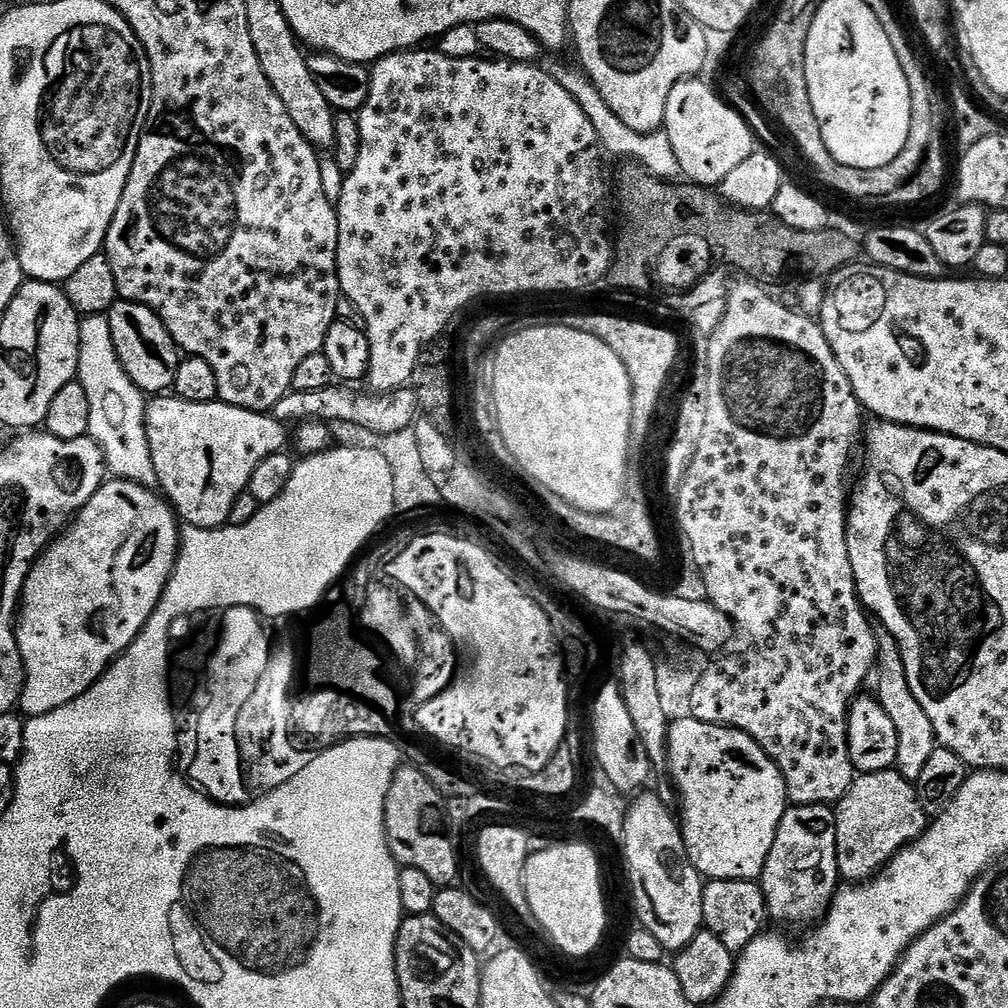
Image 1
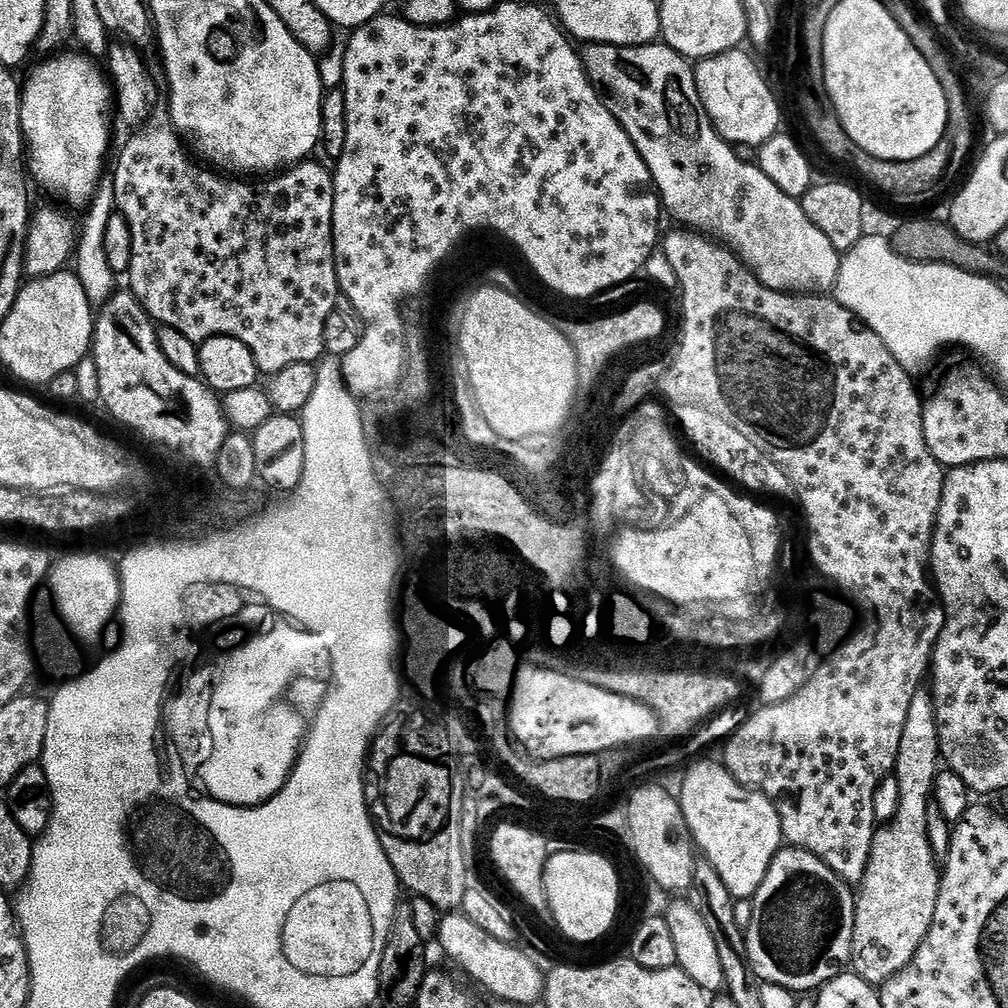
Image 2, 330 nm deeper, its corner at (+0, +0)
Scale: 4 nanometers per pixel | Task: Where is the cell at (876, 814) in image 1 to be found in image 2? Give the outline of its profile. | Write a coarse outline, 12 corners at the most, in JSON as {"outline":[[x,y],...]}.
{"outline":[[931,691],[910,702],[897,812],[856,896],[850,968],[873,986],[934,922],[926,830],[941,764]]}

